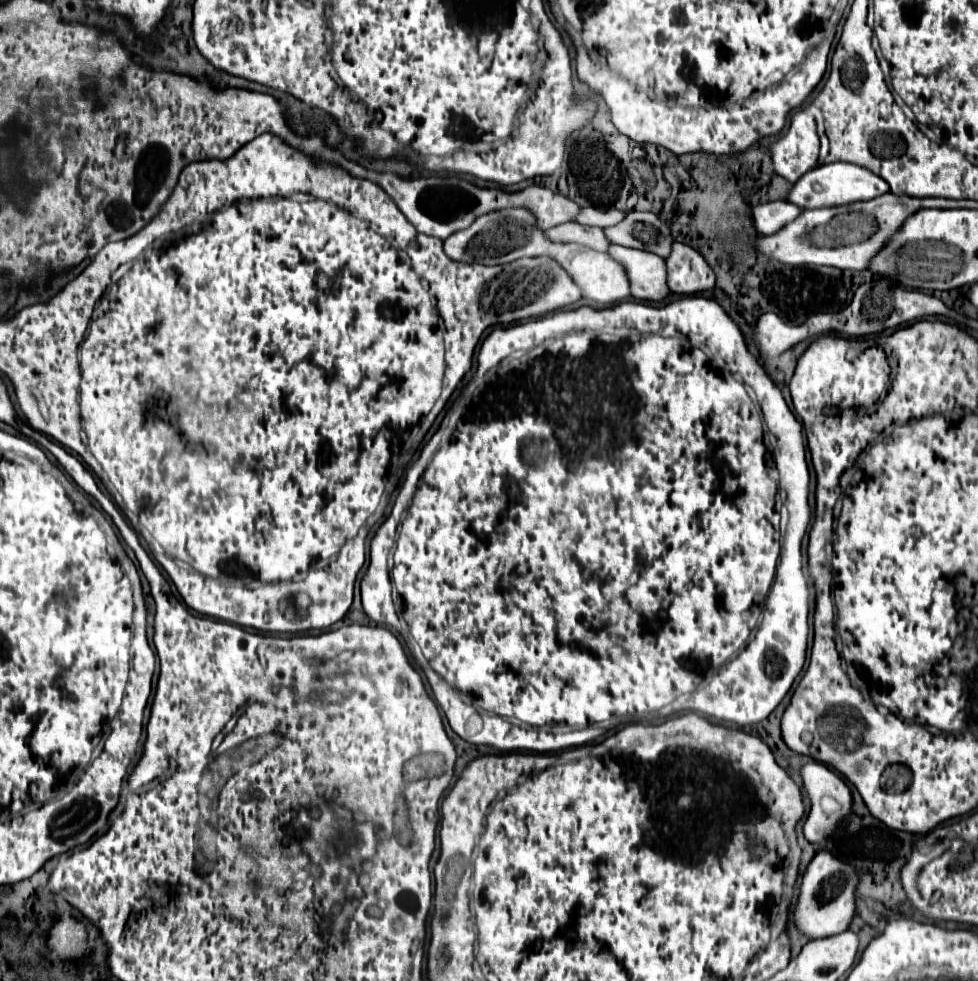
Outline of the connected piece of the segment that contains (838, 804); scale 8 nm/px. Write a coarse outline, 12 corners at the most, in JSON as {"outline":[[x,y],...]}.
{"outline":[[822,762],[800,768],[810,812],[808,842],[850,814],[852,794]]}

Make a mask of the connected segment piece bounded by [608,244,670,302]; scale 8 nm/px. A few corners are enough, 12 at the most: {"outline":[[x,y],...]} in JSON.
{"outline":[[610,244],[608,256],[624,266],[630,296],[662,300],[664,258]]}

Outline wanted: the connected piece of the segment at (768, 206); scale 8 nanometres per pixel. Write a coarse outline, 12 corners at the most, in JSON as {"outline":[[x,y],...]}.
{"outline":[[790,202],[752,206],[758,234],[774,234],[802,210]]}

